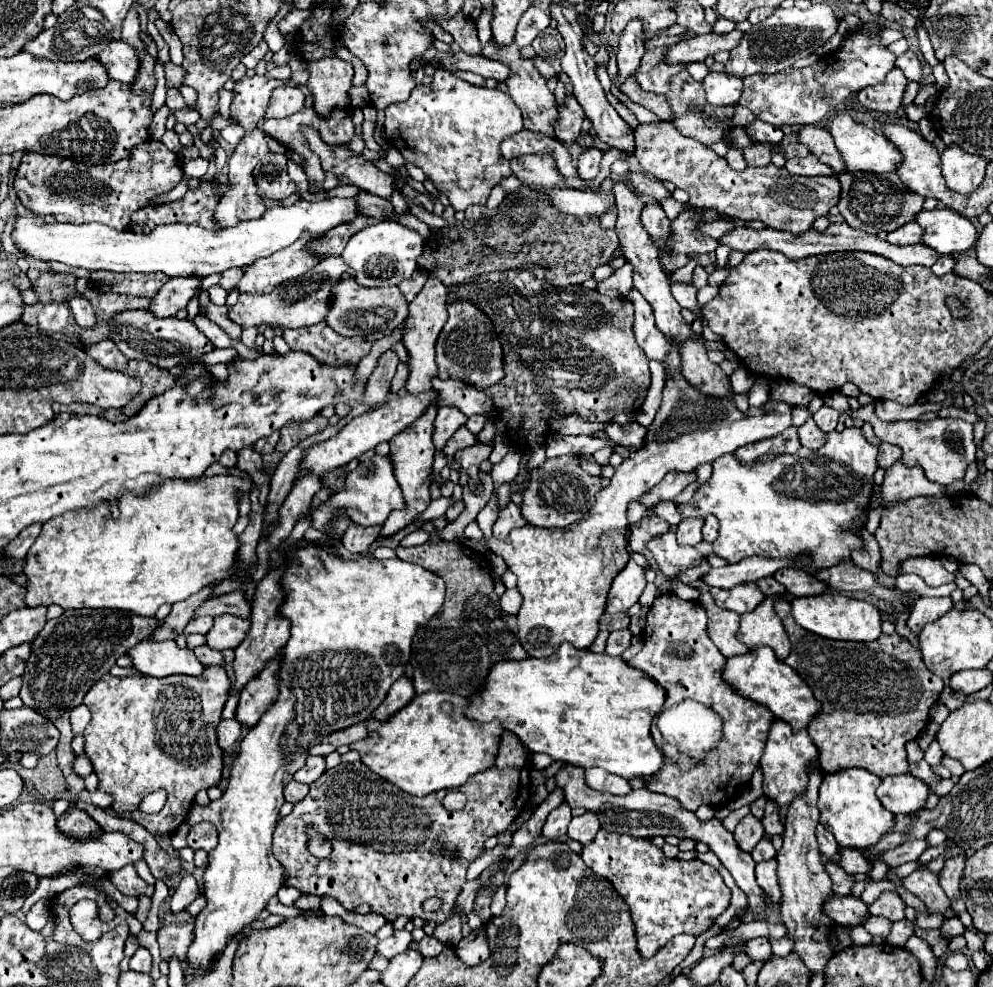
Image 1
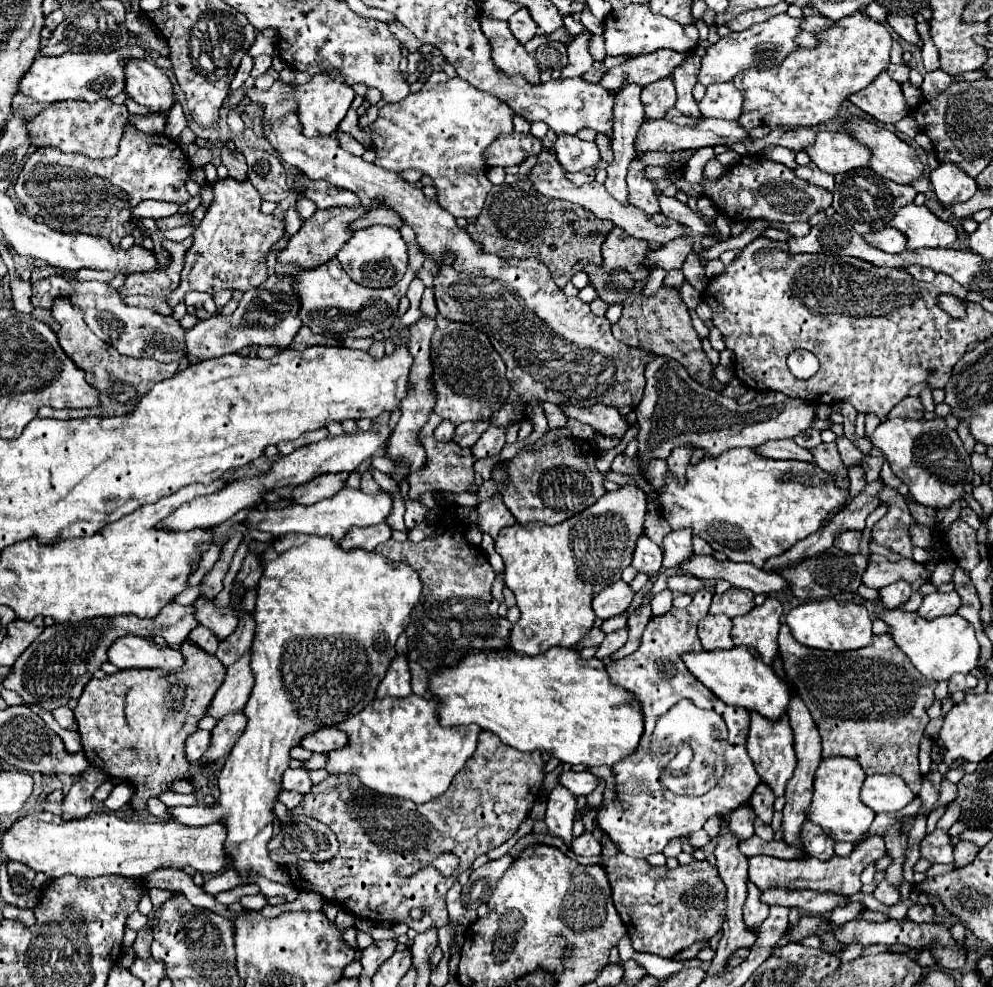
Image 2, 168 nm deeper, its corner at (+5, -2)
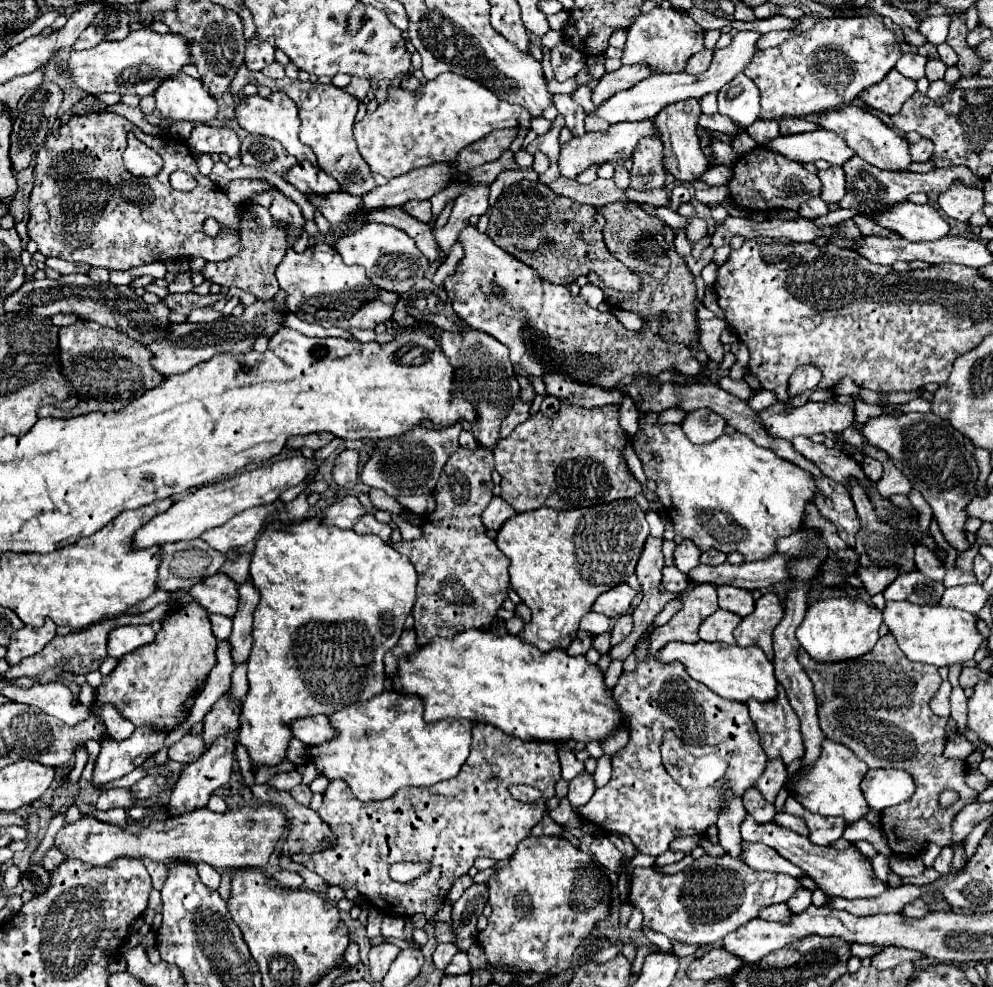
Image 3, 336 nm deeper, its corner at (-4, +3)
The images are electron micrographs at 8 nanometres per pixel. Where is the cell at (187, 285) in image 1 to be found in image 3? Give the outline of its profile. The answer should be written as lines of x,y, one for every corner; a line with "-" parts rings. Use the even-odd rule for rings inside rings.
242,202
242,204
238,204
238,212
240,212
240,224
238,224
240,252
222,262
206,262
206,266
200,270
200,274
212,284
220,284
226,288
236,286
244,292
254,294
258,300
268,300
278,292
278,282
276,282
274,272
288,248
288,242
286,242
288,224
276,222
272,218
272,214
268,212
268,208
264,208
260,204

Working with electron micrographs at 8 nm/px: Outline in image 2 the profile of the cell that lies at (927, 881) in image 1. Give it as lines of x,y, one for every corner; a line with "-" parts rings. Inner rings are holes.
913,905
907,911
907,919
915,923
931,923
935,921
935,909
931,905

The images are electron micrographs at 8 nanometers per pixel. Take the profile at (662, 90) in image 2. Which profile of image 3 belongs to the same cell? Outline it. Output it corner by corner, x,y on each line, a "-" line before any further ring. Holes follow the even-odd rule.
688,98
688,100
680,100
680,102
674,102
674,104
668,104
654,118
654,124
656,124
658,132
660,132
660,142
664,144
664,162
666,162
666,168
680,182
692,182
702,172
706,172
706,168
708,168
706,158
704,158
704,154
700,150
698,136
696,136
698,116
700,116
698,100
696,98

